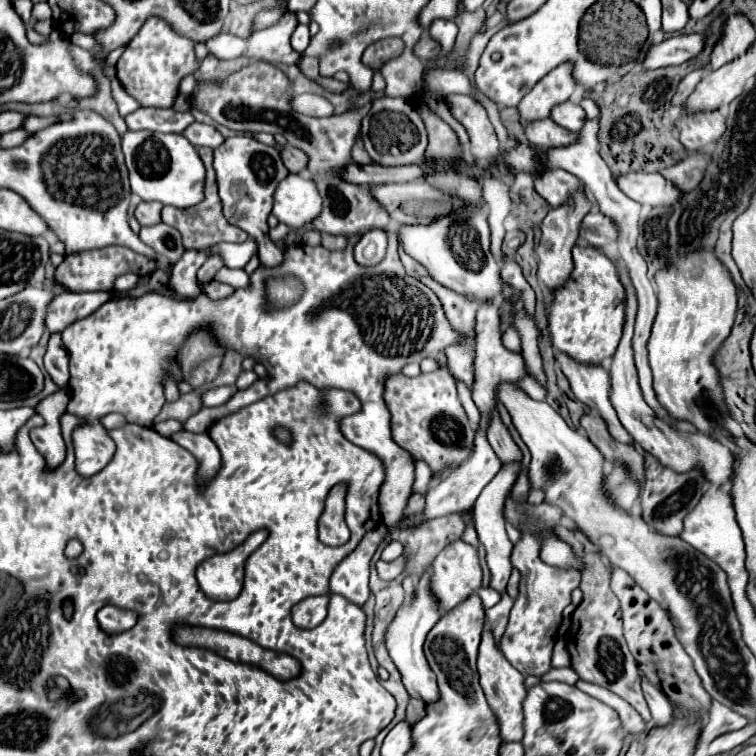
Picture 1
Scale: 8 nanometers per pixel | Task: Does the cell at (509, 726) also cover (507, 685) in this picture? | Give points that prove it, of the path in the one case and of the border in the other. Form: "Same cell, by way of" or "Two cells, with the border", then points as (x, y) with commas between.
Same cell, by way of (513, 706)

